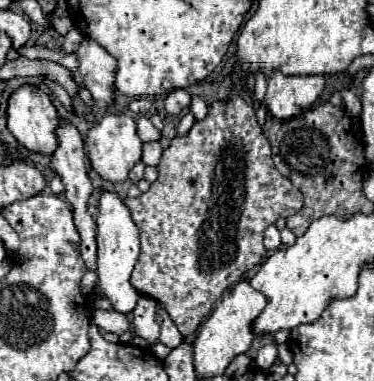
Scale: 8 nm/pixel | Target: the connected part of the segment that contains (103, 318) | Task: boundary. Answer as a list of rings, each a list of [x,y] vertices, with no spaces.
[[[96,309],[90,313],[90,323],[94,323],[96,327],[102,327],[104,331],[110,331],[110,333],[116,333],[116,335],[122,335],[130,329],[130,321],[126,315],[118,313],[118,311],[102,311],[102,309]]]

